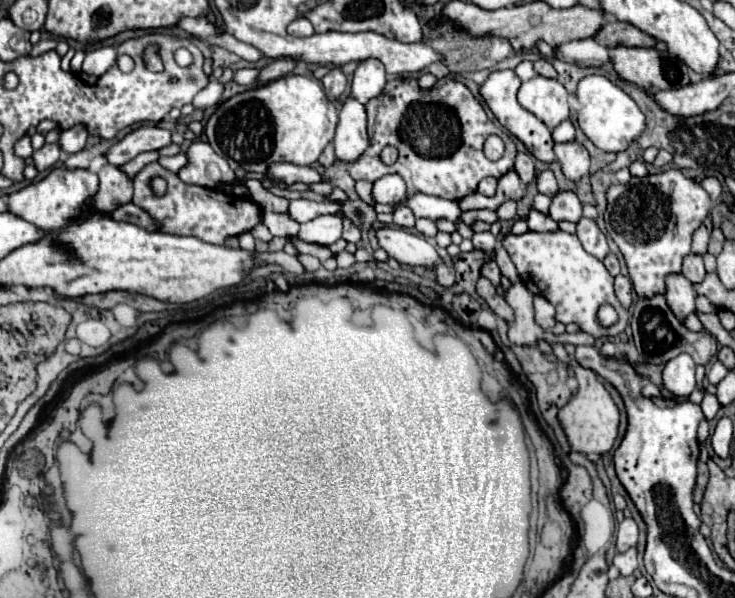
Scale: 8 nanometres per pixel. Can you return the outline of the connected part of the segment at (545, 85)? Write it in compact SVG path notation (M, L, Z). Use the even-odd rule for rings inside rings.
M535 76L521 84L517 100L549 130L569 118L569 94L557 80Z

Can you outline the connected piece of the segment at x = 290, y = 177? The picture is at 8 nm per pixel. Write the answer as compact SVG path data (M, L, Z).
M277 162L277 164L269 164L265 178L277 184L285 184L291 186L295 182L321 182L321 174L315 172L309 166L297 166L297 164L289 164L289 162Z

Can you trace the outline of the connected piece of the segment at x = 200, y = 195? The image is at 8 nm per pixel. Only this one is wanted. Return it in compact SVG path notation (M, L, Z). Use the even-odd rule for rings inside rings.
M153 162L145 166L135 178L135 196L133 204L145 208L155 220L161 222L161 230L177 236L195 236L209 244L223 244L229 236L239 236L261 222L261 208L243 196L231 196L221 190L191 186L179 180L177 174L165 170L161 164ZM161 176L167 180L167 192L163 196L155 196L151 190L151 180Z

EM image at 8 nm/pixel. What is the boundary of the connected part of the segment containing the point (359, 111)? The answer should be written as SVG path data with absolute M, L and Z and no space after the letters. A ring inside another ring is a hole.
M347 98L339 112L339 124L333 146L335 146L335 156L341 162L359 160L365 148L369 146L365 106L359 104L355 98Z

